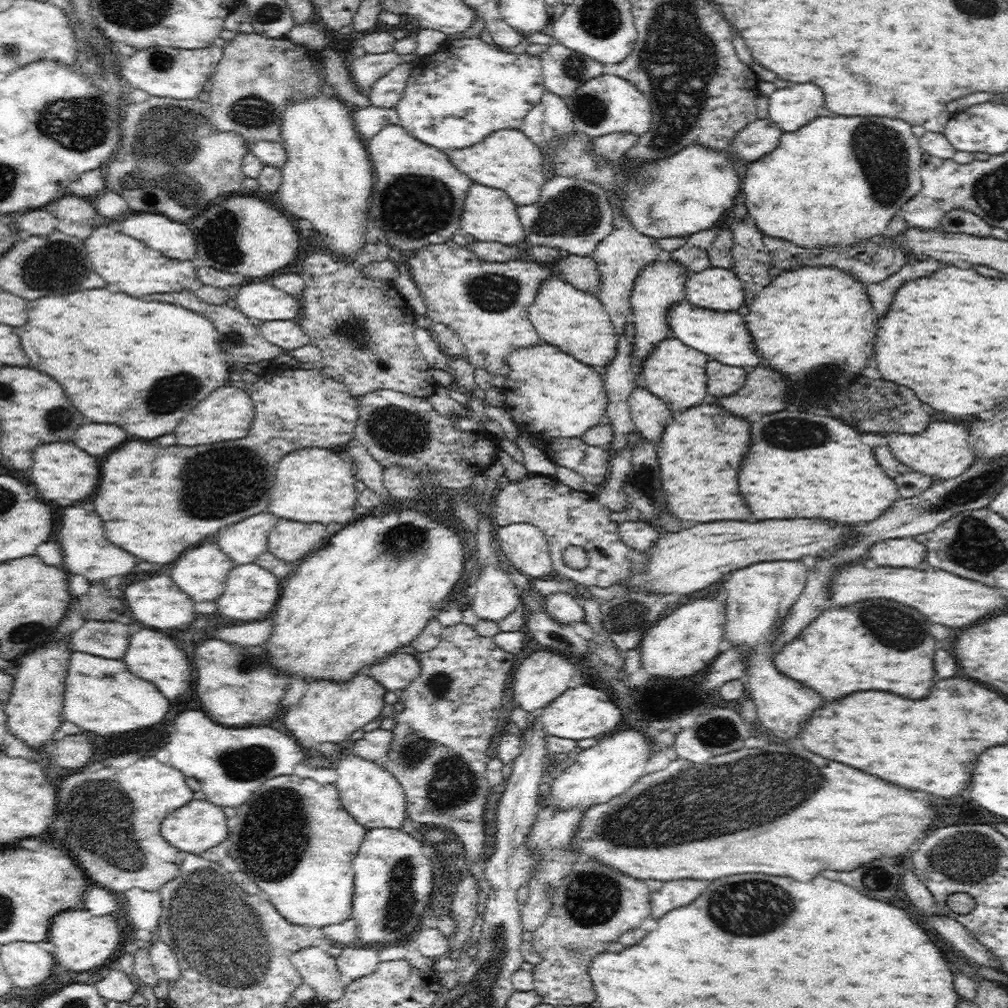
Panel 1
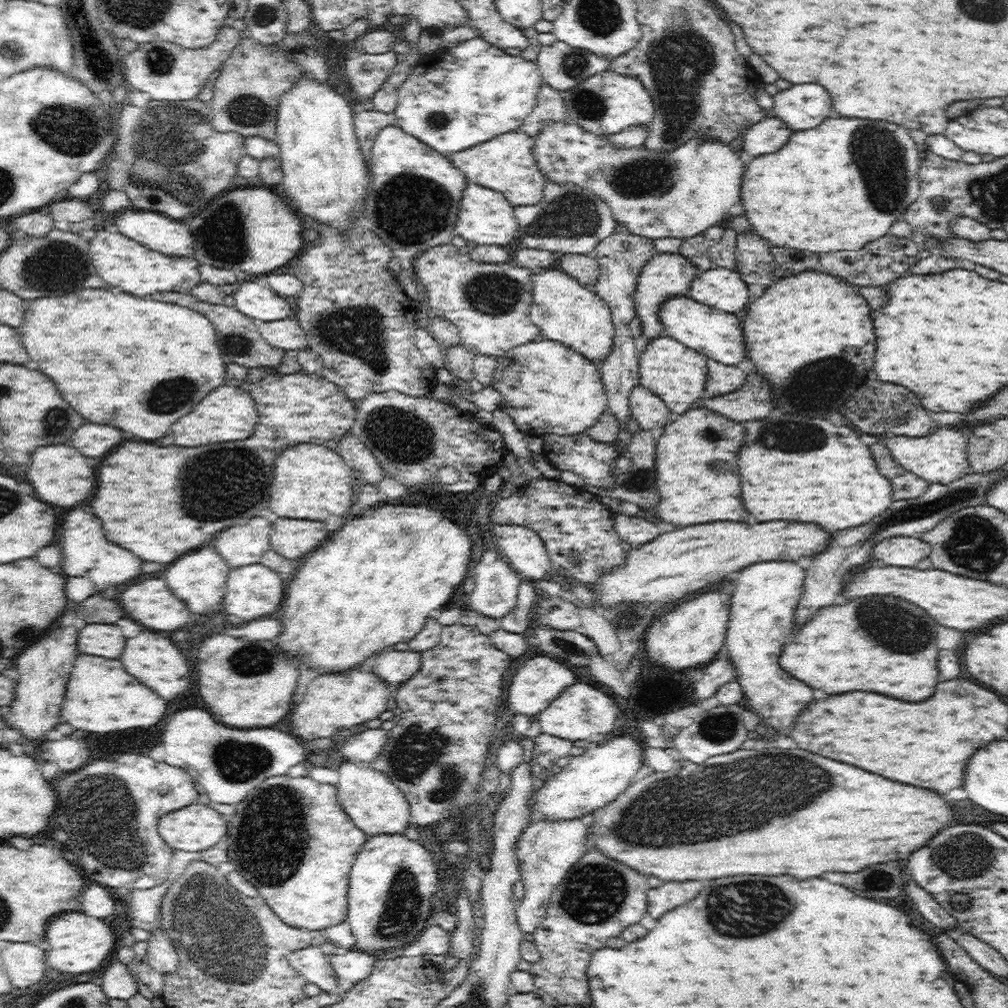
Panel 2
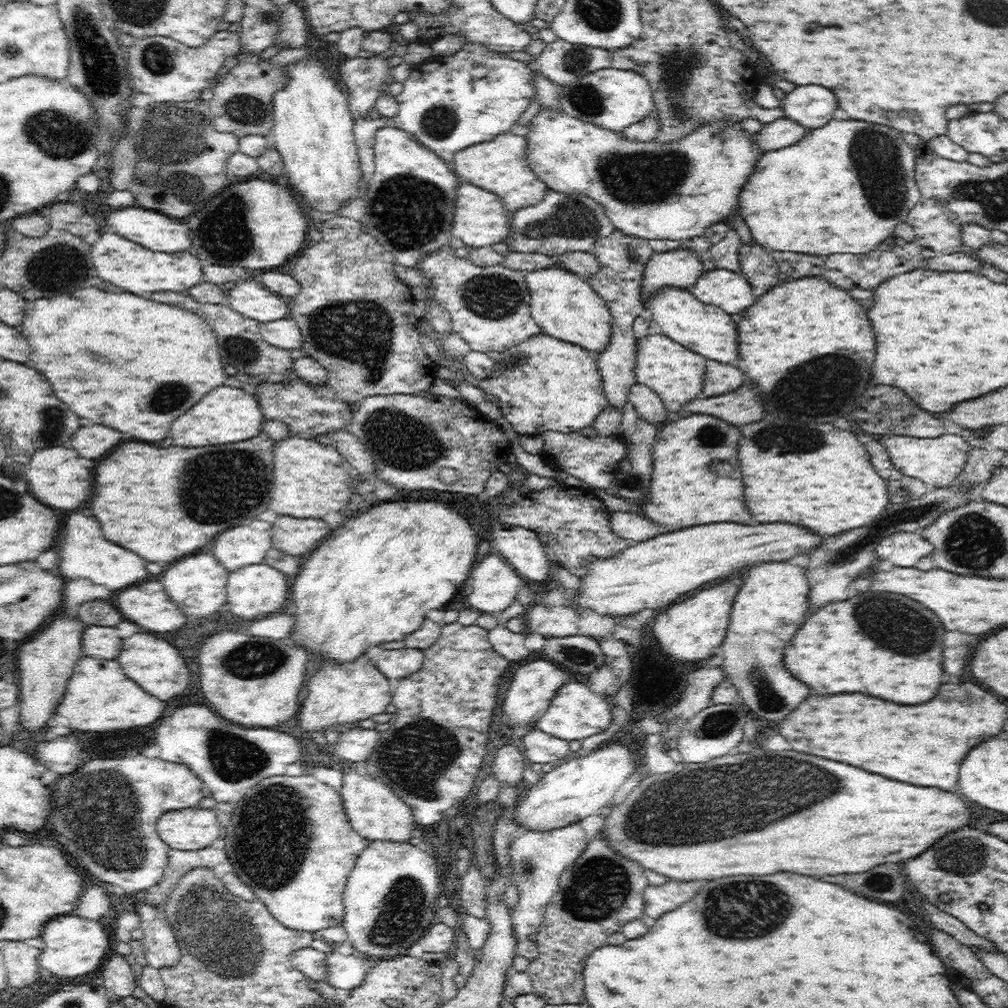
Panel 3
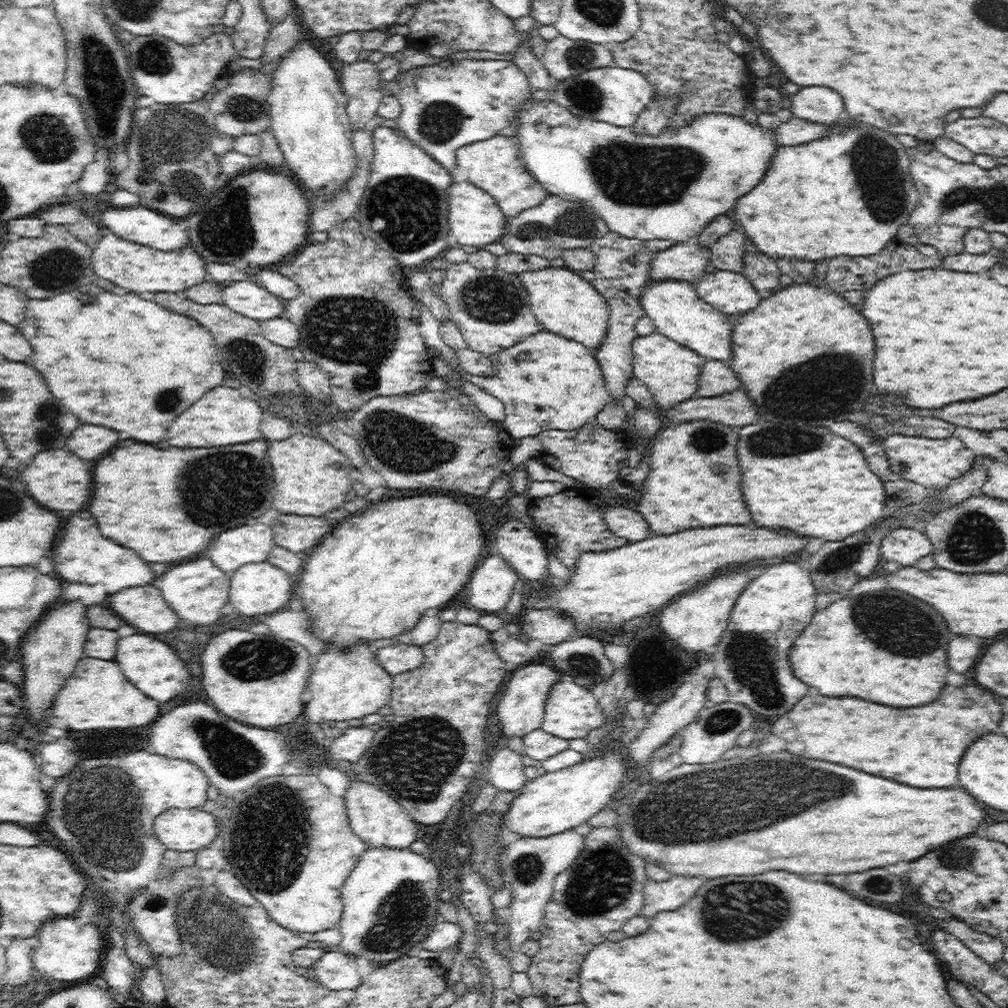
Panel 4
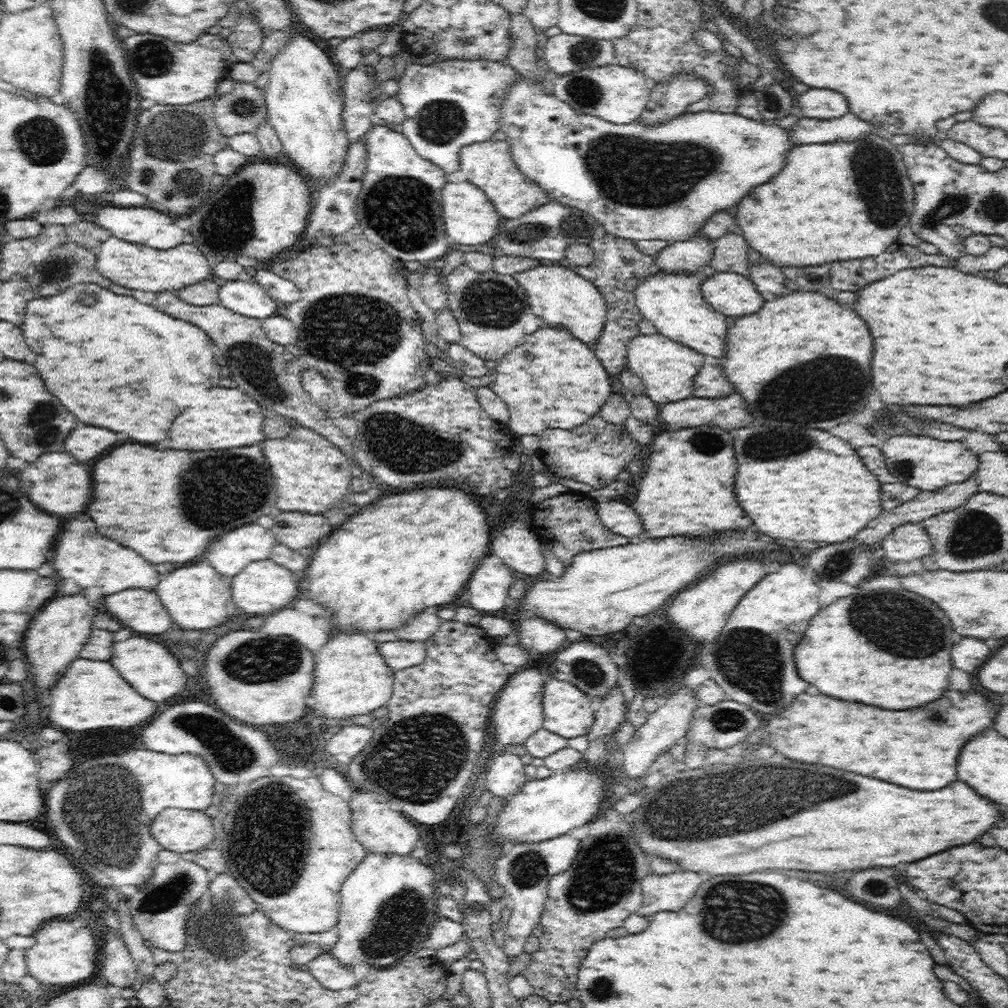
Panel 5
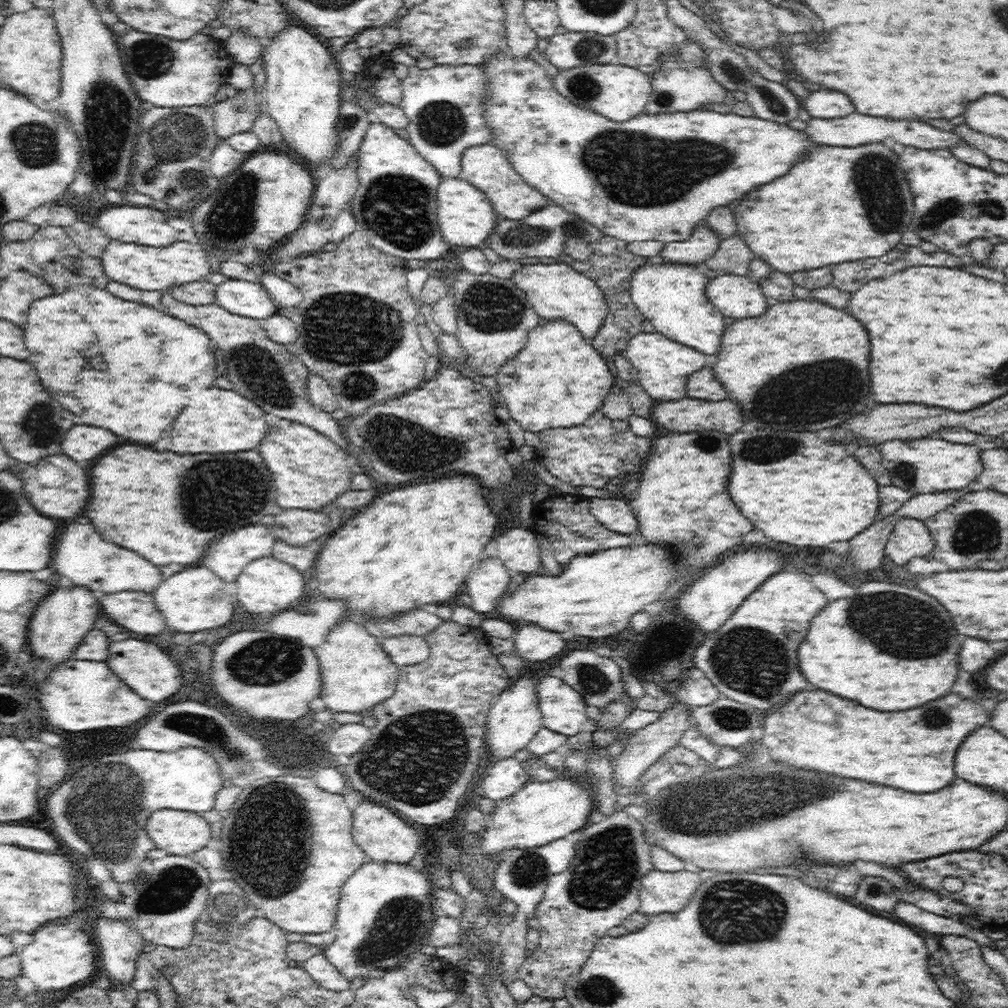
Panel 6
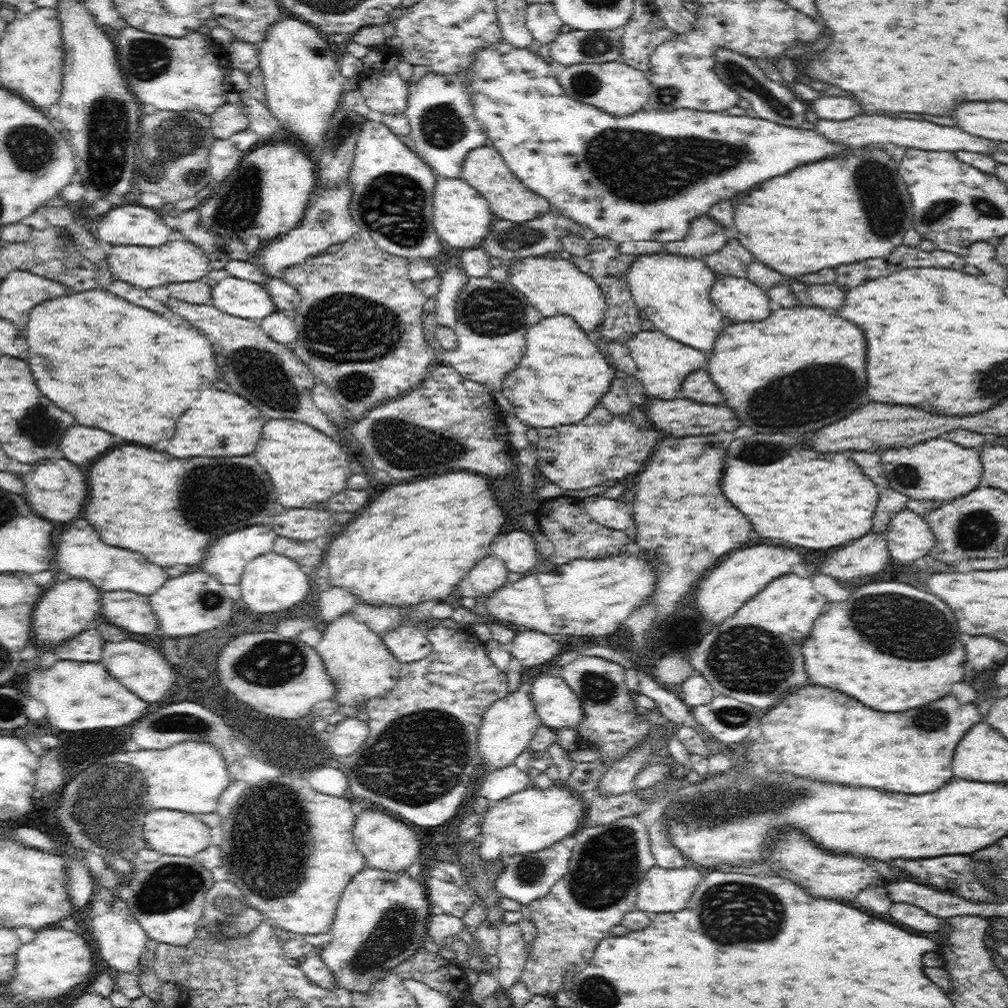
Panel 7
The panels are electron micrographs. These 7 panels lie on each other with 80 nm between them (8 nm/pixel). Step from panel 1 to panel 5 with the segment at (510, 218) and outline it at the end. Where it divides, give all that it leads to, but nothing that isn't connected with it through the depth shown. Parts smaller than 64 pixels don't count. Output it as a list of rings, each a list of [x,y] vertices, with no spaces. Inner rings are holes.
[[[470,181],[447,182],[441,193],[442,216],[448,244],[460,249],[474,249],[478,244],[490,244],[501,228],[503,219],[486,193]]]

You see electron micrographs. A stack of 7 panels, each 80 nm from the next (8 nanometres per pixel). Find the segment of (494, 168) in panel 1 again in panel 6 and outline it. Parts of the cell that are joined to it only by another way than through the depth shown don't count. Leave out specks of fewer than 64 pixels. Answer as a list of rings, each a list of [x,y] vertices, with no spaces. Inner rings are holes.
[[[488,142],[466,148],[461,159],[461,174],[458,179],[467,180],[478,190],[485,192],[499,219],[521,221],[528,214],[550,204],[549,198],[546,198],[537,188],[524,182],[524,179],[512,169],[504,149],[495,143]]]

